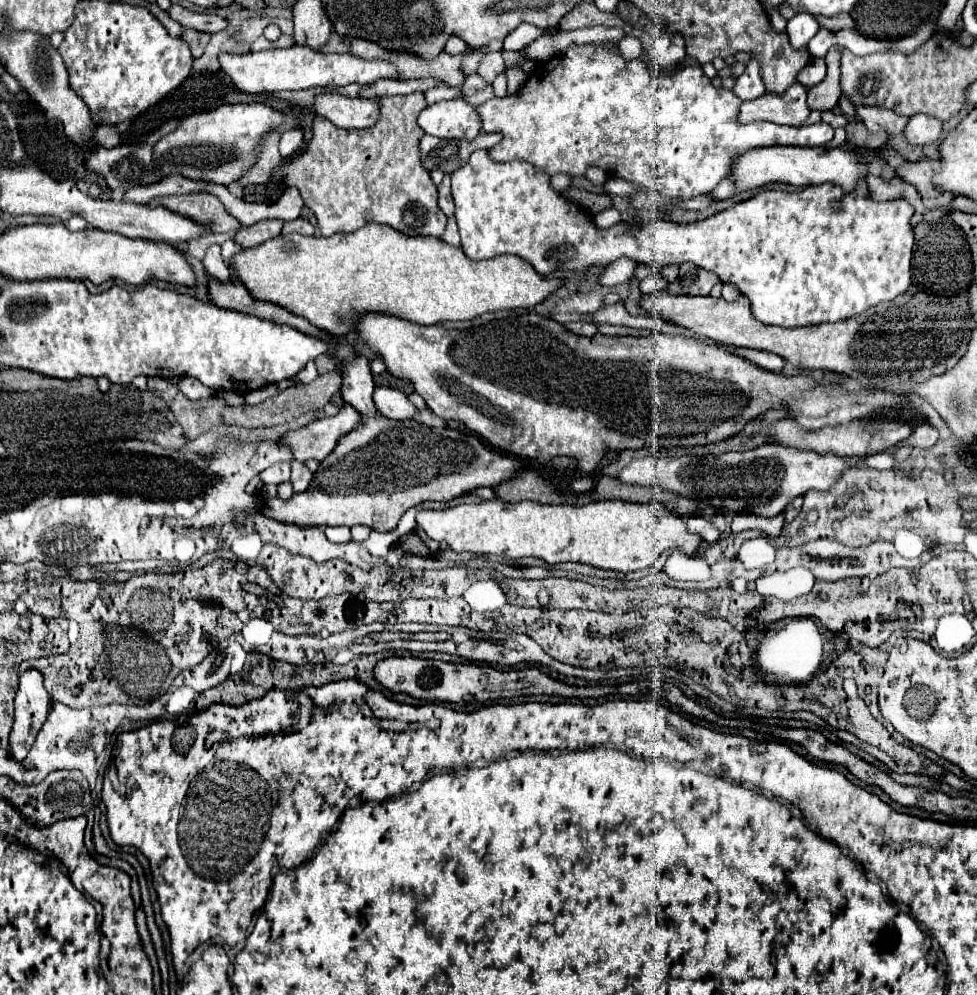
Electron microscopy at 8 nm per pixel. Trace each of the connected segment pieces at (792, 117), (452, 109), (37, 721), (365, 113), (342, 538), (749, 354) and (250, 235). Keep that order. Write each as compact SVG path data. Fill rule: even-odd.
M792 84L784 96L768 92L756 100L742 102L738 122L748 124L756 120L768 120L774 124L802 126L808 114L810 108L806 104L806 88L802 84Z
M454 98L442 100L424 108L418 116L418 126L436 138L466 138L472 140L478 136L482 124L474 106Z
M38 670L20 674L20 688L14 698L14 726L10 732L10 754L18 762L28 756L36 734L50 712L50 694L42 680Z
M334 92L316 94L314 112L338 128L370 128L378 120L378 102L366 98L346 98Z
M326 526L324 532L332 542L338 542L338 544L350 542L350 528L346 526Z
M730 348L730 350L734 350L736 354L740 354L742 358L746 358L746 360L750 360L750 362L754 362L754 364L758 364L758 366L762 366L762 368L768 368L768 370L772 370L772 372L780 372L782 368L784 368L784 358L780 358L778 354L774 354L774 352L764 352L764 350L748 350L748 348Z
M264 220L264 222L258 222L254 226L240 228L238 234L234 236L234 240L242 248L252 248L252 246L258 246L258 244L278 236L282 226L284 226L284 220Z

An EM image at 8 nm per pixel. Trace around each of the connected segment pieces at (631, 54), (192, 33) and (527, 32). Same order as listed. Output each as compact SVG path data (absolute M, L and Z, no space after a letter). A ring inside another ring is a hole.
M624 34L622 40L614 42L614 50L624 58L624 60L636 60L638 56L642 56L642 44L638 38Z
M184 30L180 38L190 46L192 56L198 58L198 56L202 56L202 52L204 52L208 40L210 40L210 34L202 34L202 32L196 32L196 30Z
M520 24L512 34L506 36L506 40L504 40L504 50L518 52L518 50L526 48L532 40L536 40L538 34L542 34L540 28L536 28L536 26L532 26L532 24Z

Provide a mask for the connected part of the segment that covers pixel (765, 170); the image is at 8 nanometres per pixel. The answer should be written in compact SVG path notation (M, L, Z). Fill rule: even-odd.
M778 145L752 148L742 152L742 156L734 158L734 164L730 166L730 174L728 174L728 178L734 182L736 194L774 182L786 182L794 186L814 186L814 184L834 182L842 186L844 192L852 192L862 176L866 176L866 164L852 150L826 148L826 146L801 148Z

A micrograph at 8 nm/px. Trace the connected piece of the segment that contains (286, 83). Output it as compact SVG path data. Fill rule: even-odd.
M308 46L292 48L272 48L262 52L230 54L220 52L220 70L228 74L234 86L244 94L262 94L262 92L280 92L280 90L306 90L316 86L346 86L346 84L372 84L378 78L392 78L394 66L386 60L360 60L352 54L322 54L314 52Z

